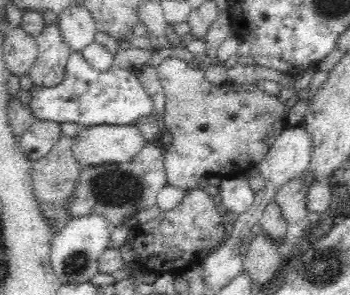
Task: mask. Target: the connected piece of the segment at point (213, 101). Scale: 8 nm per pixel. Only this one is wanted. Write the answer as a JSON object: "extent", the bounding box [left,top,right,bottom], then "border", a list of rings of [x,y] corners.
{"extent":[156,57,287,191],"border":[[[169,57],[156,65],[157,74],[165,93],[164,114],[161,131],[166,129],[173,136],[171,145],[163,146],[164,170],[168,185],[191,191],[199,188],[201,177],[245,175],[265,160],[273,143],[287,125],[287,109],[277,95],[268,94],[263,84],[240,85],[224,82],[212,86],[205,78],[204,69],[196,64],[188,64],[183,59]]]}

